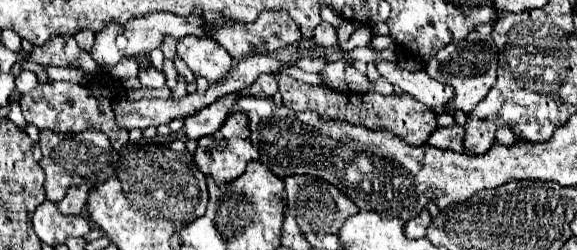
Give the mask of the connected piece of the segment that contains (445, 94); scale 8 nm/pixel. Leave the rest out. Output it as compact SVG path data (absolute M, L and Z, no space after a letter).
M378 62L376 64L380 74L392 82L394 86L400 86L406 94L412 94L418 102L422 102L428 108L446 106L454 98L454 90L448 84L436 82L426 70L404 70L394 62Z

